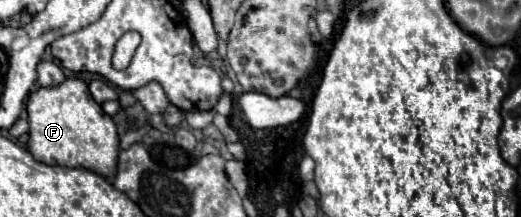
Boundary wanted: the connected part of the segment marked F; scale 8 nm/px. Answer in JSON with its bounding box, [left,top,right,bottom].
[26,79,120,177]

